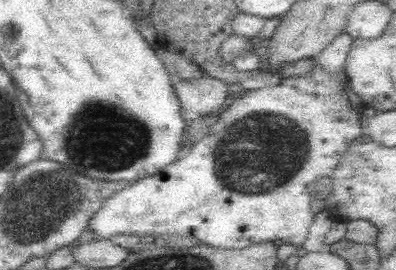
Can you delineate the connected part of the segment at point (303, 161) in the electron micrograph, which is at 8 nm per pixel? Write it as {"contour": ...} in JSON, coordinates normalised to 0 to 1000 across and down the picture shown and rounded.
{"contour":[[[803,215],[790,219],[788,248],[773,270],[747,278],[727,278],[715,285],[702,315],[682,315],[657,330],[619,333],[606,359],[598,359],[591,378],[556,419],[551,448],[530,474],[530,493],[518,500],[505,522],[485,537],[480,552],[462,552],[460,574],[434,596],[429,611],[414,615],[384,648],[356,656],[326,678],[328,693],[306,700],[298,715],[288,715],[275,733],[268,733],[255,759],[255,770],[235,796],[222,837],[253,878],[275,881],[288,867],[328,867],[328,870],[374,870],[407,874],[419,867],[449,874],[485,874],[500,900],[530,904],[566,922],[616,922],[657,896],[727,896],[763,904],[775,881],[778,848],[788,830],[793,793],[783,774],[783,748],[795,719],[788,711],[788,693],[813,659],[828,659],[838,630],[856,611],[869,570],[879,563],[891,522],[909,504],[922,500],[924,430],[914,426],[899,400],[884,389],[886,352],[894,344],[889,300],[881,293],[876,256],[859,248],[859,270],[836,270],[818,252]]]}

